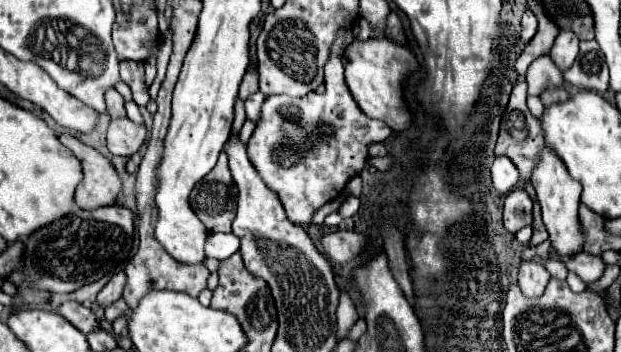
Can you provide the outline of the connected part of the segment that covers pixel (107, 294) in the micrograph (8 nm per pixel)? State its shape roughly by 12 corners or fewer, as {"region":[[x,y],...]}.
{"region":[[117,274],[97,294],[101,308],[121,298],[125,274]]}

